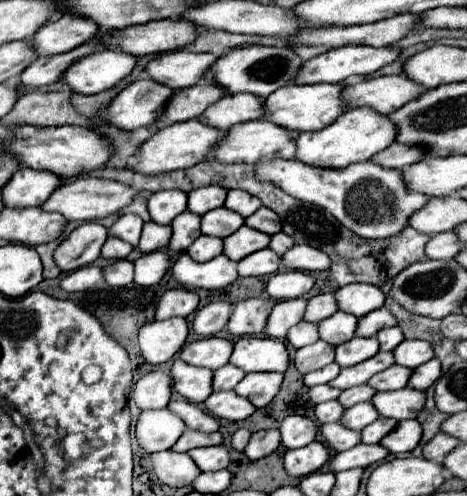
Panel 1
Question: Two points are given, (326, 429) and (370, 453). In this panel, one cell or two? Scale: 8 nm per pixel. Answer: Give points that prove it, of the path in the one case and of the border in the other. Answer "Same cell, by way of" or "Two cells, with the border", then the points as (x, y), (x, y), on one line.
Two cells, with the border (333, 453), (344, 452), (345, 450), (348, 450), (350, 447), (360, 444), (362, 441)

